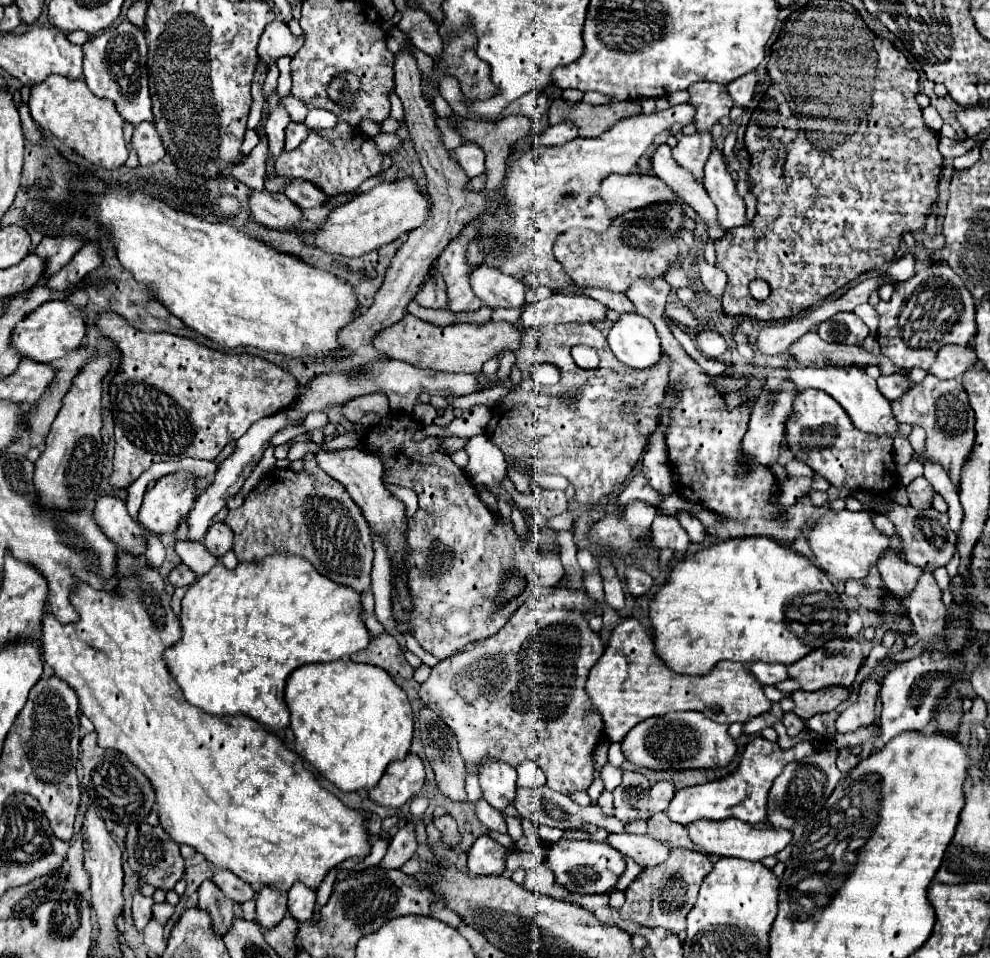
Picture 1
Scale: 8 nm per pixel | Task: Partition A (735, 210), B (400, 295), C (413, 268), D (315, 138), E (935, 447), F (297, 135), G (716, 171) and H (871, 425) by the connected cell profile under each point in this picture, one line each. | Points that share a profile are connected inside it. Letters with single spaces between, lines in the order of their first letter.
A G
B C
D
E
F
H

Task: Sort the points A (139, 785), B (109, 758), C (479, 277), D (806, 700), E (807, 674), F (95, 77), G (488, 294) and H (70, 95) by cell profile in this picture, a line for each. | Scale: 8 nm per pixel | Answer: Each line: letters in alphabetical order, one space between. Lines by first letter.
A B
C G
D
E
F
H

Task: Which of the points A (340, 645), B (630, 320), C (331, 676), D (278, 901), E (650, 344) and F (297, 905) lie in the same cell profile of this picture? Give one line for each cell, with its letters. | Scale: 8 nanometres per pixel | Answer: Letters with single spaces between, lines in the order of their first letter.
A
B E
C
D
F

